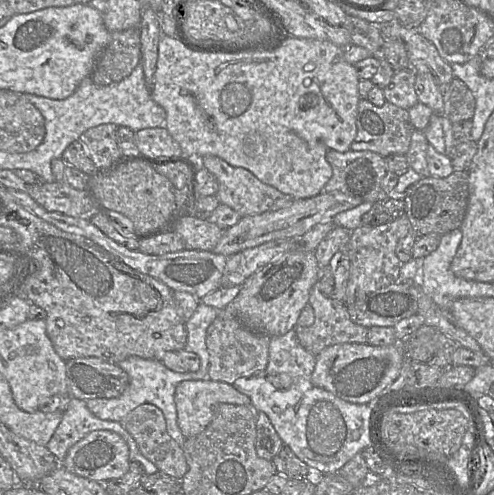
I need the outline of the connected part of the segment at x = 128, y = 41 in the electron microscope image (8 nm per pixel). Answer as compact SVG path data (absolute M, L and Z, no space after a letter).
M140 27L112 32L107 46L100 53L92 81L99 86L120 82L141 62Z

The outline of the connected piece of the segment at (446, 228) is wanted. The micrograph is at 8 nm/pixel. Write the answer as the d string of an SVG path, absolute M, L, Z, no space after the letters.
M454 171L448 177L438 178L433 176L423 177L405 191L405 212L413 231L418 237L435 233L447 234L455 229L460 229L465 219L469 203L469 171Z

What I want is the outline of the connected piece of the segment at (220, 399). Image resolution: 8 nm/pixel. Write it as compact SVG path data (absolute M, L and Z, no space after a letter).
M185 380L180 382L175 391L175 404L177 410L177 423L184 435L190 438L202 432L211 422L215 407L222 403L235 405L249 405L250 398L239 392L232 384L207 380Z

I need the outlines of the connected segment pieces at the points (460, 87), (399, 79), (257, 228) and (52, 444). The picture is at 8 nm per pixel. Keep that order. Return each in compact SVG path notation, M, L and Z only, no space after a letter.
M459 78L445 85L440 86L443 96L443 114L452 122L471 120L475 112L475 98Z
M412 68L395 71L390 84L383 89L386 101L405 110L414 106L418 102L415 76Z
M333 191L306 199L294 200L285 208L258 215L242 217L237 224L224 230L223 235L212 252L230 257L245 249L253 248L272 240L299 239L319 223L331 221L340 212L350 210L364 201L359 197Z
M71 398L63 417L45 447L62 461L68 450L94 430L111 430L119 434L128 444L130 461L139 462L145 474L154 474L158 468L140 452L137 443L120 422L102 420L86 406L86 400Z

